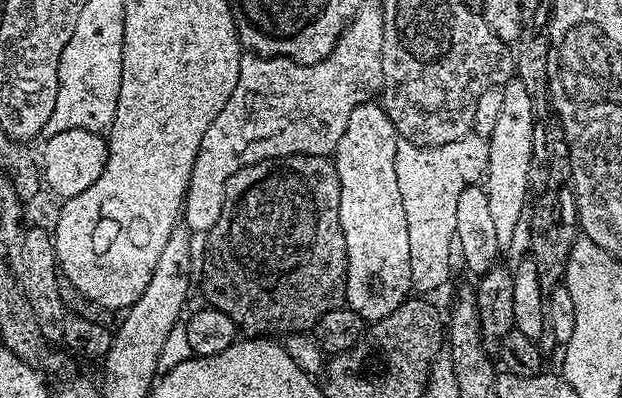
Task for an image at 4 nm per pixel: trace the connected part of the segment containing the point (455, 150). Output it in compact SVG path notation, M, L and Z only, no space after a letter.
M475 134L446 142L437 148L420 148L409 140L397 139L394 154L394 174L398 174L398 190L402 194L402 211L406 214L406 235L410 248L410 278L413 289L420 294L436 292L448 280L452 268L448 263L454 260L456 219L458 218L458 194L471 184L480 184L490 162L490 146L487 139Z

